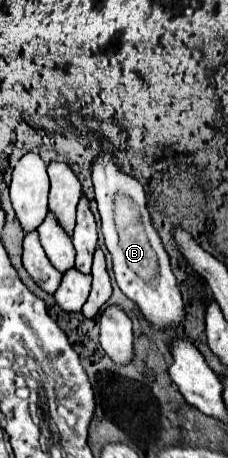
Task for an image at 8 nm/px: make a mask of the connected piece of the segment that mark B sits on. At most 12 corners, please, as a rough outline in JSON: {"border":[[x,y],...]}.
{"border":[[107,137],[91,177],[119,289],[155,327],[185,317],[143,185]]}

